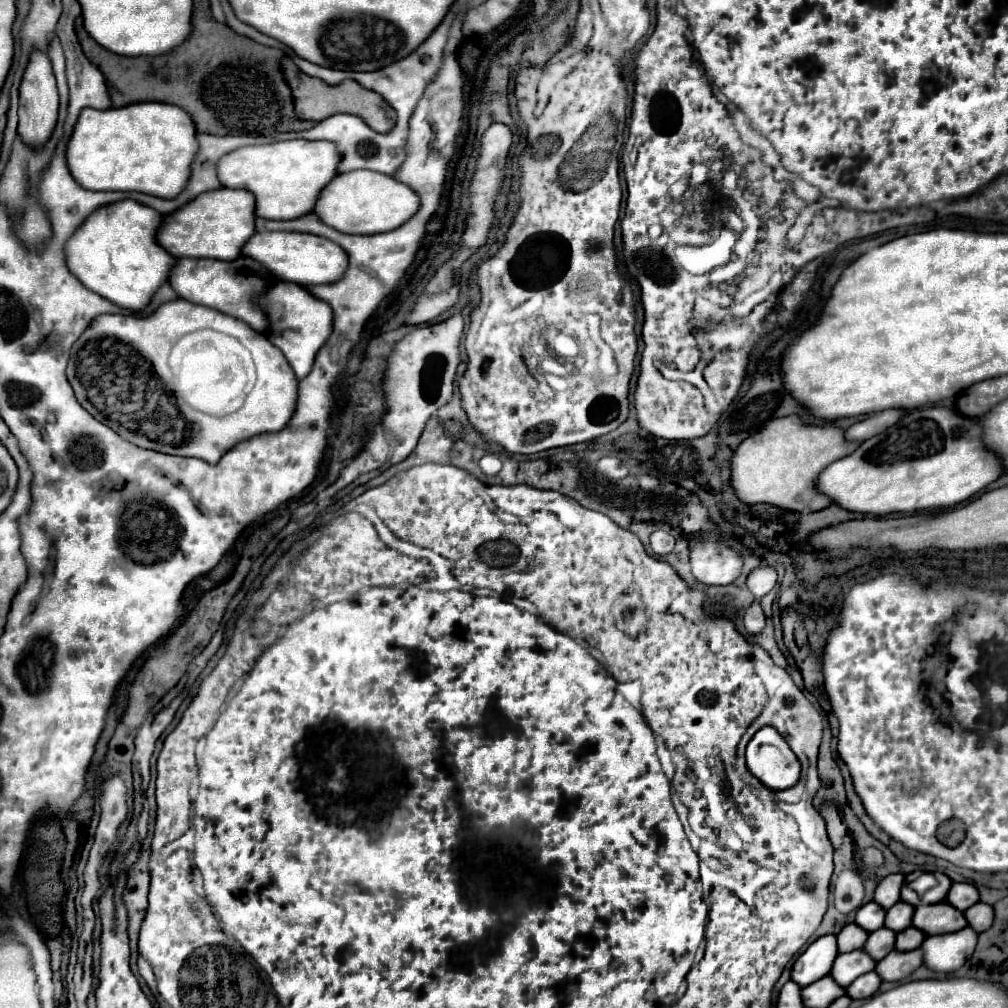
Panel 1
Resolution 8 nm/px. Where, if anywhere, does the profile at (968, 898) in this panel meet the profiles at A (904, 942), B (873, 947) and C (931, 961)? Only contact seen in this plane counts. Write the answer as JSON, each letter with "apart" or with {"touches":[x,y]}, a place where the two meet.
{"A":"apart","B":"apart","C":"apart"}

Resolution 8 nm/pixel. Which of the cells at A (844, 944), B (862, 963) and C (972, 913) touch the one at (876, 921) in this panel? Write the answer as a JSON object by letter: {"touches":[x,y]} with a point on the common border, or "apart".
{"A":{"touches":[861,927]},"B":"apart","C":"apart"}

